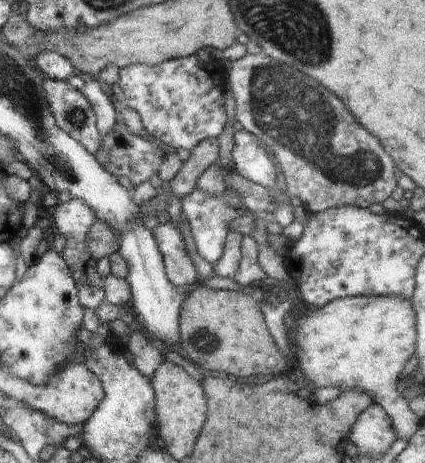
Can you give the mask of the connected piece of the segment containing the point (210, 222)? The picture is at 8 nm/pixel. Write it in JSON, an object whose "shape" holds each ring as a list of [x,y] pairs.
{"shape":[[[227,188],[222,196],[211,196],[202,190],[192,190],[188,196],[182,199],[182,216],[189,222],[190,232],[194,238],[198,253],[208,263],[217,262],[224,253],[224,244],[228,237],[228,224],[234,218],[243,217],[246,208],[236,192],[232,188]]]}

